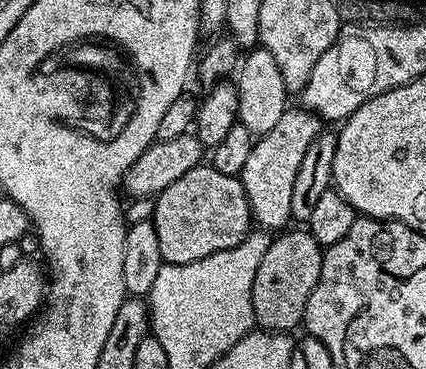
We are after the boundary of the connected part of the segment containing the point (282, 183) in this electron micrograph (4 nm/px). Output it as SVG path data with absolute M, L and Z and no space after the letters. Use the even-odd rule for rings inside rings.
M290 107L271 131L255 138L250 155L246 158L246 167L242 167L239 179L248 196L255 224L261 230L280 231L292 221L290 198L294 195L294 179L298 179L298 167L302 167L306 147L314 143L320 132L321 118L303 107Z

